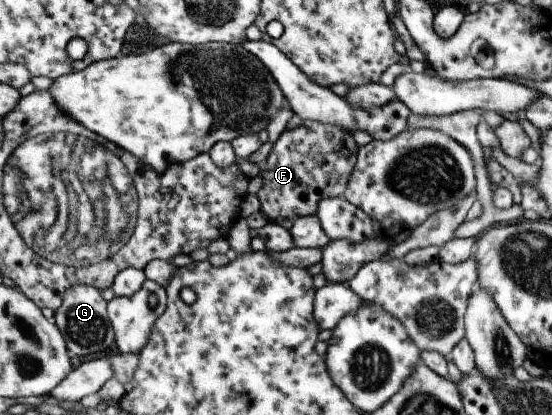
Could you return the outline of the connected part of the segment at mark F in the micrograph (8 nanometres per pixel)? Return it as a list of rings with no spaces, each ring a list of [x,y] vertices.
[[[303,120],[299,127],[286,129],[261,165],[263,185],[256,193],[260,210],[269,222],[296,220],[316,215],[321,199],[344,196],[356,162],[358,145],[353,134],[336,125]]]

